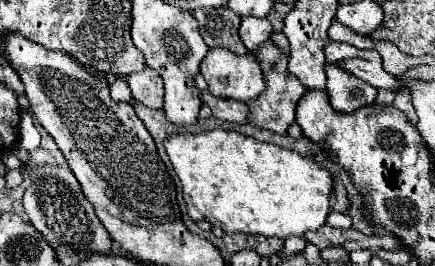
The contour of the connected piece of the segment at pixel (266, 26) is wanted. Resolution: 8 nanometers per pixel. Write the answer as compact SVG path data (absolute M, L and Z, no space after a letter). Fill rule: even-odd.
M242 17L242 23L240 23L240 39L244 43L244 47L254 53L264 41L268 41L270 33L272 33L272 25L270 21L264 17L264 19L258 19L258 17Z

